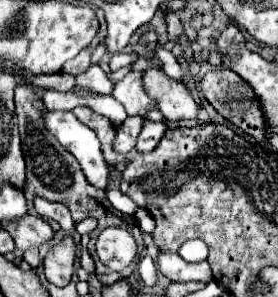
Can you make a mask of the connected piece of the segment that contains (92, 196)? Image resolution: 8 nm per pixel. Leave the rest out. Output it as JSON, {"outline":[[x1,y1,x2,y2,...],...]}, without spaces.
{"outline":[[18,87,16,89,16,115,18,115,18,127,20,127,20,137,22,137,22,153,26,159,26,187,24,187,24,195,28,201,28,213,36,215,34,209,34,197,42,197,48,201,58,201,64,203,70,213,74,223,86,219,86,217,94,217,100,221,100,227,122,227,126,231,130,231,136,237,136,243,140,243,142,249,142,231,138,229,134,217,126,217,126,215,114,215,114,207,112,203,106,199,104,191,98,191,96,187,92,187,82,169,80,163,74,159,74,155,70,155,70,151,66,151,44,127,42,121,42,107,44,103,40,99,36,99,28,89]]}

